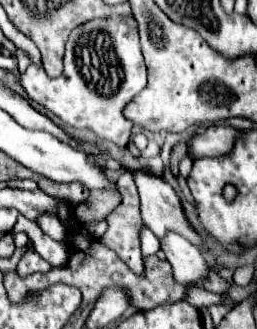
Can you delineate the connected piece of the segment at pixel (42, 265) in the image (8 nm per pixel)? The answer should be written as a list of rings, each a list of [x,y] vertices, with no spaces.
[[[26,250],[26,254],[22,256],[22,260],[20,260],[20,264],[18,264],[18,274],[20,274],[20,278],[26,278],[28,274],[36,274],[36,272],[48,272],[52,266],[44,260],[44,258],[40,258],[36,252],[32,252],[32,250]]]

